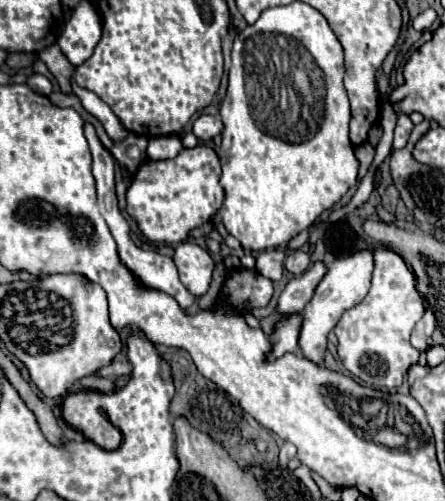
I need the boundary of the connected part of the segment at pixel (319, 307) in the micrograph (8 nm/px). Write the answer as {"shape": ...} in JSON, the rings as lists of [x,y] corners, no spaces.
{"shape":[[[360,251],[342,259],[328,255],[324,257],[324,265],[326,265],[326,273],[318,283],[318,287],[314,289],[312,299],[302,311],[302,327],[298,335],[298,345],[304,357],[312,357],[312,361],[316,363],[322,363],[326,343],[328,343],[328,333],[336,327],[342,313],[354,307],[356,303],[360,303],[364,299],[364,293],[368,293],[368,285],[372,279],[372,253]]]}

